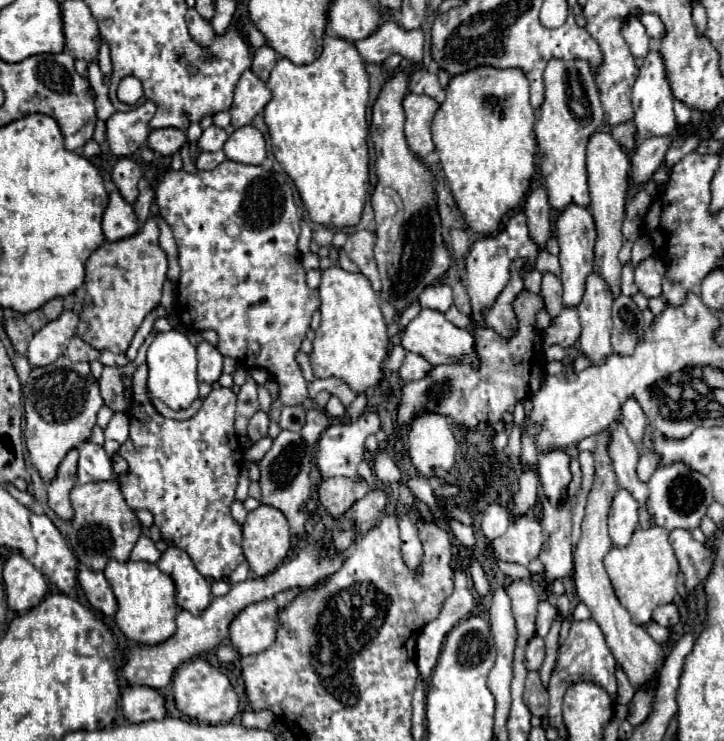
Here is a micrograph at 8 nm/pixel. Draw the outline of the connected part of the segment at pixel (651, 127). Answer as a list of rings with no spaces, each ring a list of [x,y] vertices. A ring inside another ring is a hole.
[[[650,51],[640,67],[640,75],[632,87],[632,107],[634,107],[634,125],[636,125],[636,137],[648,139],[656,135],[670,135],[676,129],[676,117],[674,117],[674,95],[670,89],[670,81],[666,75],[664,59],[660,51]]]

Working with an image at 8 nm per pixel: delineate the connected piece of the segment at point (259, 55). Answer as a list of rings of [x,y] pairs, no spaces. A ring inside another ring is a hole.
[[[262,45],[260,49],[254,51],[254,59],[252,59],[252,67],[250,69],[254,71],[256,77],[260,77],[262,81],[266,81],[268,75],[270,75],[270,71],[272,71],[272,67],[274,67],[274,63],[276,63],[274,49],[268,47],[268,45]]]

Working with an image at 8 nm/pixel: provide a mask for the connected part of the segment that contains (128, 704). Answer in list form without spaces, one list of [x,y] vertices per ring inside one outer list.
[[[128,685],[122,691],[120,707],[124,717],[130,723],[144,723],[152,719],[164,719],[164,697],[152,689],[142,685]]]

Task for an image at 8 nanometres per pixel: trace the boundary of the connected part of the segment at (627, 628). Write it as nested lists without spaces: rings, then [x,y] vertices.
[[[604,433],[598,435],[598,449],[594,453],[596,459],[596,483],[592,487],[592,491],[588,493],[588,505],[586,505],[586,515],[582,521],[582,537],[578,541],[578,545],[574,547],[574,583],[576,583],[576,593],[578,599],[590,609],[592,619],[600,625],[606,643],[612,651],[612,655],[616,657],[616,661],[620,663],[620,667],[624,669],[624,673],[628,675],[630,683],[634,687],[644,687],[650,685],[650,681],[654,679],[654,673],[658,671],[658,667],[664,661],[664,649],[660,643],[656,643],[642,625],[632,623],[630,613],[620,605],[612,583],[606,575],[604,569],[604,557],[606,553],[612,549],[612,541],[608,535],[608,513],[610,513],[610,505],[612,499],[616,495],[616,491],[620,489],[616,483],[616,475],[612,475],[612,469],[608,467],[608,455],[604,451],[604,439],[608,439]]]

